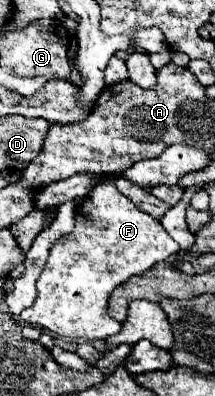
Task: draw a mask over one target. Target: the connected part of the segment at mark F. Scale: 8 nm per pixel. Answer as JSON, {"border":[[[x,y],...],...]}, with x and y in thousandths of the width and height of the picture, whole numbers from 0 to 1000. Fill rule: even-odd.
{"border":[[[460,462],[433,487],[414,487],[349,528],[349,573],[330,588],[265,604],[228,629],[228,654],[209,679],[172,710],[172,760],[153,775],[98,790],[98,806],[153,826],[219,831],[284,851],[433,861],[433,856],[498,856],[563,836],[563,816],[507,801],[498,760],[535,725],[591,710],[619,694],[656,694],[665,684],[702,679],[721,664],[777,654],[786,644],[833,639],[833,619],[786,598],[786,588],[721,558],[702,543],[647,533],[526,462]]]}

